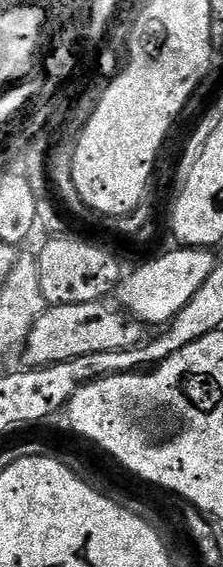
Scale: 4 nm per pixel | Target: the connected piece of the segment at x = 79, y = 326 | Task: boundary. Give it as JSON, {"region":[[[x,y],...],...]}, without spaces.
{"region":[[[91,301],[48,307],[38,318],[22,346],[22,354],[28,360],[27,364],[32,367],[60,365],[63,361],[73,361],[82,355],[129,349],[141,344],[146,337],[145,326],[115,304],[108,304],[104,301]]]}

